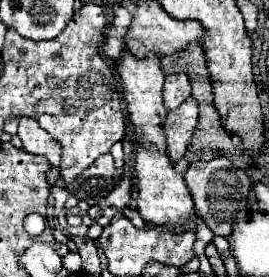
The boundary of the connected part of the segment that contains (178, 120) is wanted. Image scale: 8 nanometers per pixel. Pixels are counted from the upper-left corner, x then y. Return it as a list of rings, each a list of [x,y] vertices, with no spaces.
[[[188,97],[178,109],[168,113],[164,123],[164,135],[172,161],[178,161],[184,155],[196,125],[198,125],[198,101],[194,97]]]

